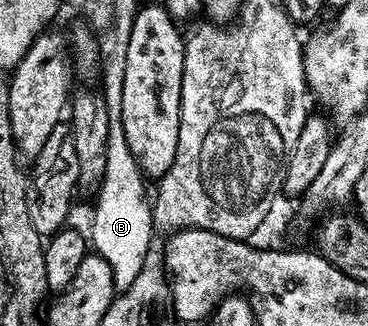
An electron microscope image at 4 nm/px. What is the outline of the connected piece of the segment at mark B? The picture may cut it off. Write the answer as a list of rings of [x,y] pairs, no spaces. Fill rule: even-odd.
[[[116,112],[116,116],[109,116],[109,137],[106,141],[106,170],[104,180],[100,183],[100,191],[95,197],[96,213],[92,216],[92,236],[90,232],[90,244],[95,255],[100,256],[110,266],[114,274],[114,282],[117,289],[129,288],[138,278],[138,270],[142,270],[144,259],[149,248],[153,247],[154,229],[152,226],[152,209],[150,200],[144,197],[144,181],[146,176],[141,171],[139,161],[132,155],[130,146],[126,142],[125,127],[122,124],[122,112]]]

